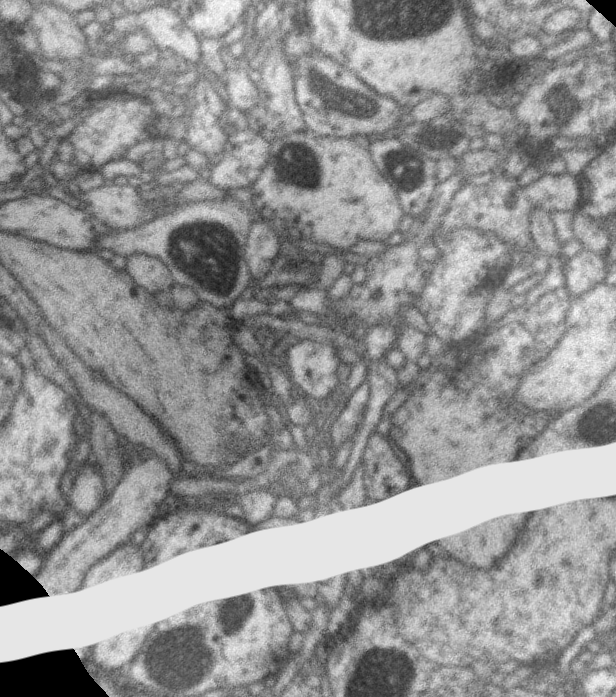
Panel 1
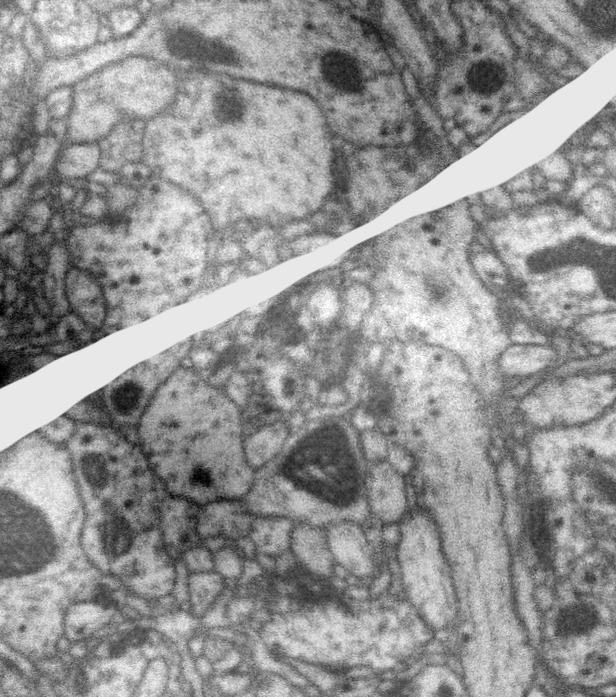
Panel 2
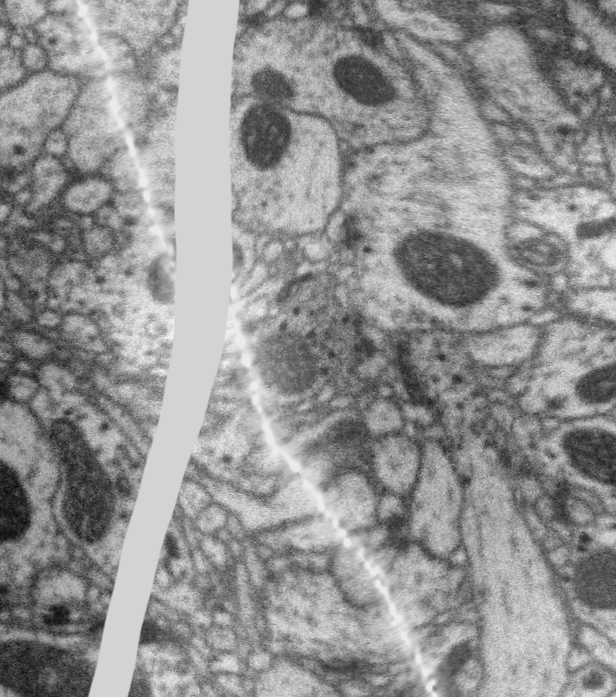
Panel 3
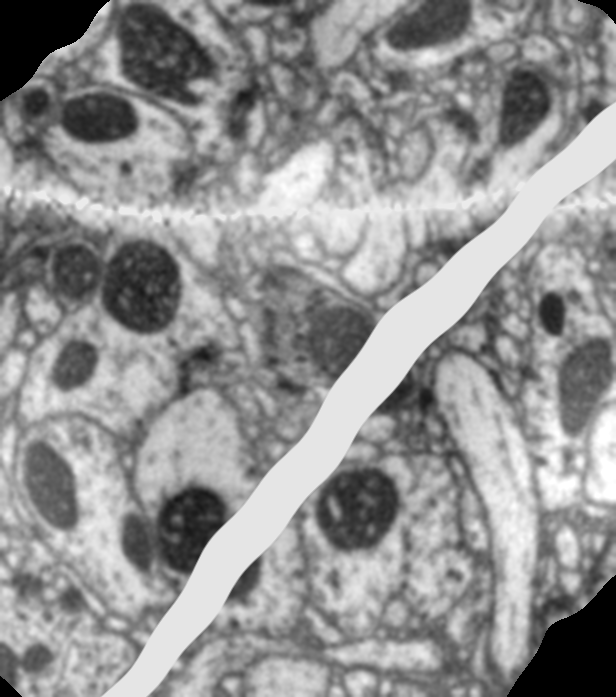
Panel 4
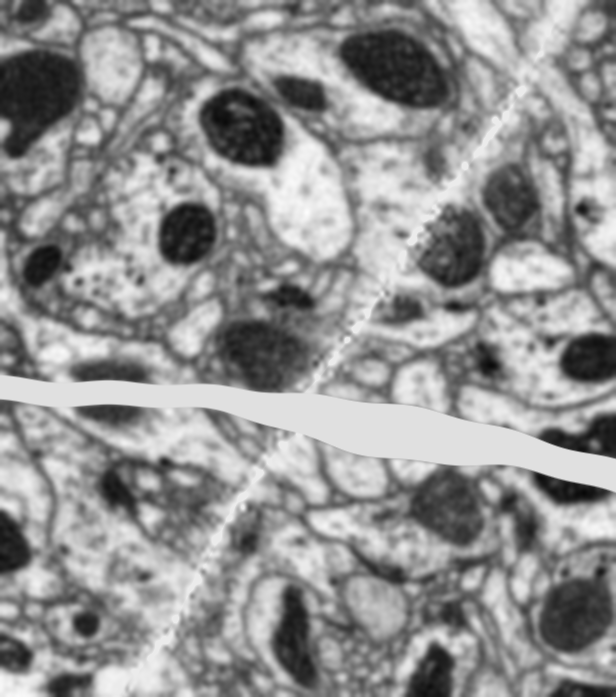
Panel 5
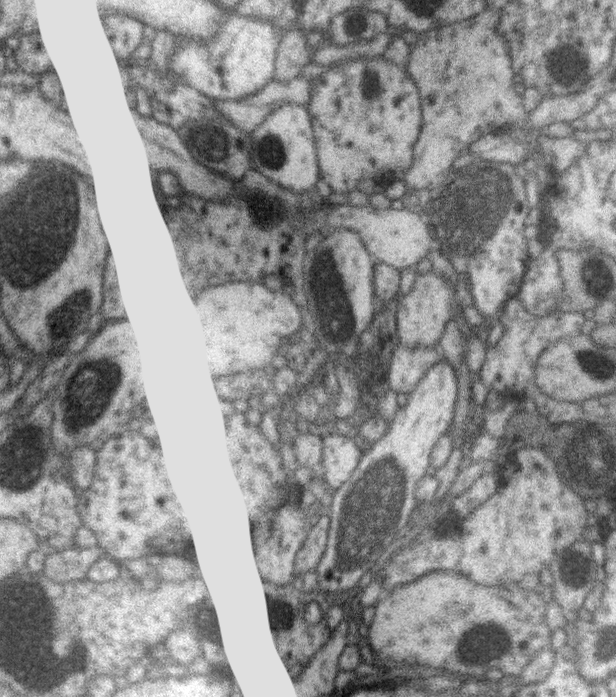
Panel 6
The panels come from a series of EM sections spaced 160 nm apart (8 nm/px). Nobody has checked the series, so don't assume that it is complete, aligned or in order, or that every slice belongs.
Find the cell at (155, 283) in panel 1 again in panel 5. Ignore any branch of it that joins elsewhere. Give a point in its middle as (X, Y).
(356, 470)

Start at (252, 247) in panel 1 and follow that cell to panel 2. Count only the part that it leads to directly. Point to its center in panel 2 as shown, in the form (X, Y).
(265, 445)

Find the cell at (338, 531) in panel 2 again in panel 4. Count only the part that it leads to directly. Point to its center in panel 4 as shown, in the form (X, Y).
(375, 267)

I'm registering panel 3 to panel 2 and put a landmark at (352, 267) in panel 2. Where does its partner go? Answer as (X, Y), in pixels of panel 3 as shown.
(347, 249)

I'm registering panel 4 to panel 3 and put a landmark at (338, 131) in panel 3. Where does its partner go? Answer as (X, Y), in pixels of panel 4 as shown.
(119, 473)

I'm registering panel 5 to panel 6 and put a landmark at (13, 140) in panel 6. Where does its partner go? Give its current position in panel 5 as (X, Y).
(511, 57)

